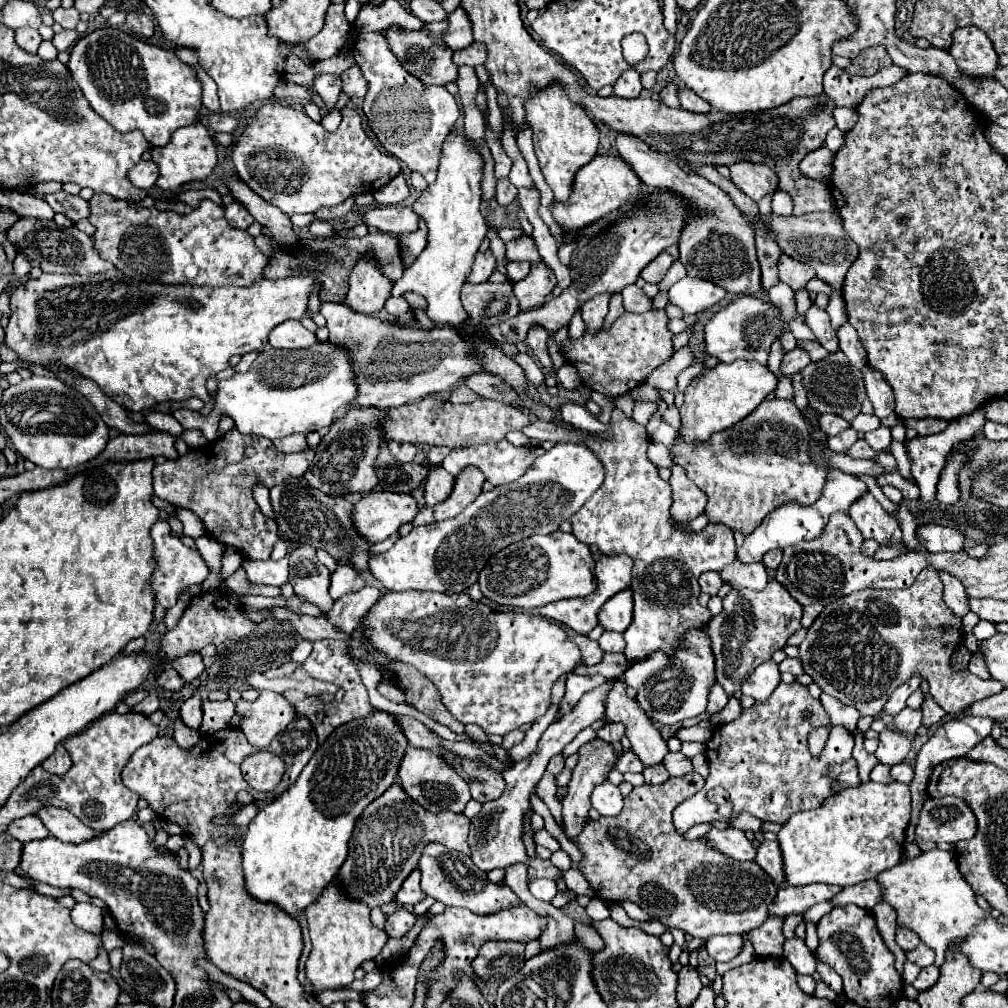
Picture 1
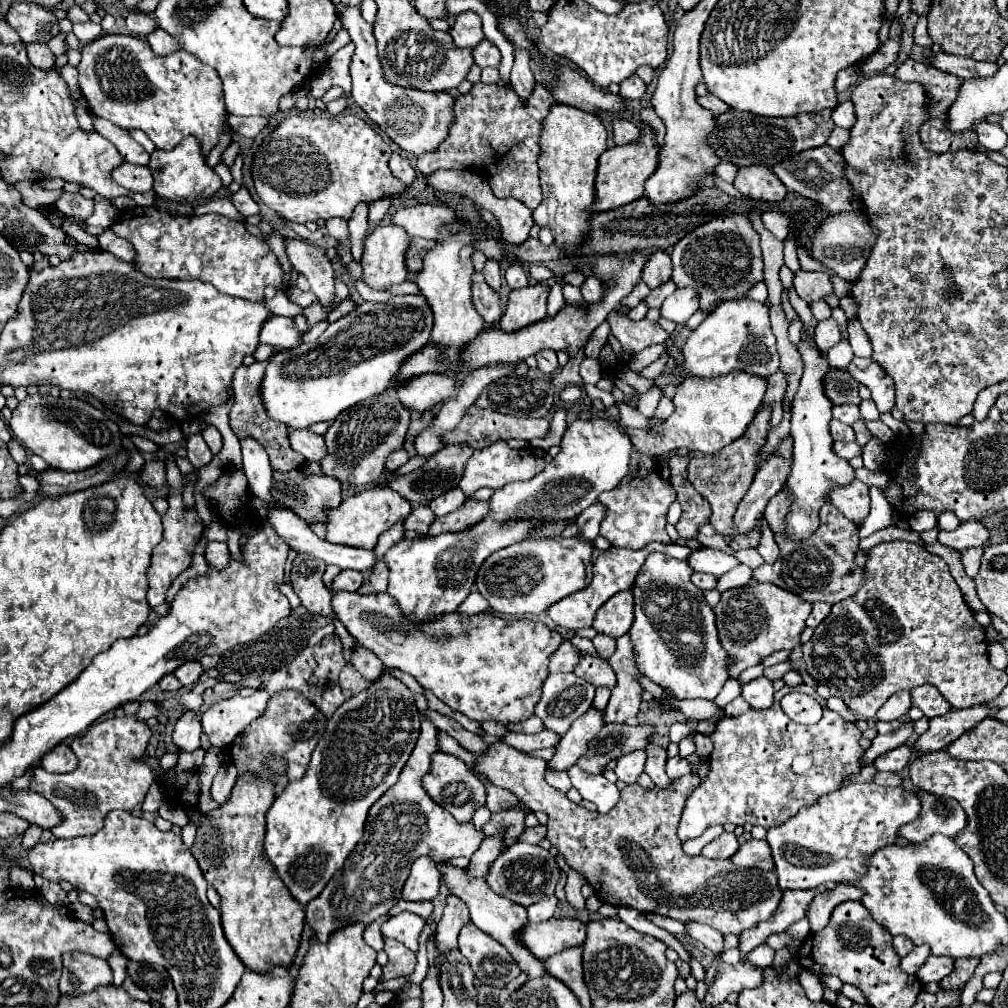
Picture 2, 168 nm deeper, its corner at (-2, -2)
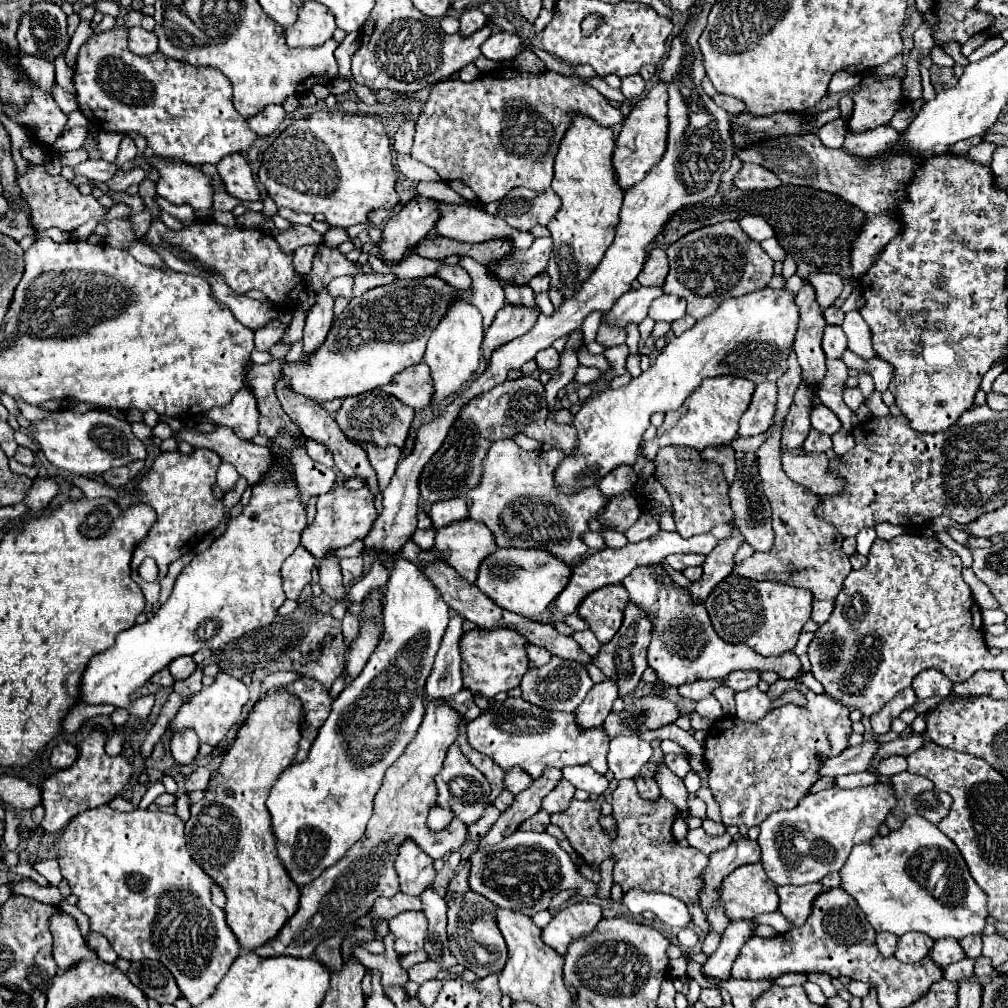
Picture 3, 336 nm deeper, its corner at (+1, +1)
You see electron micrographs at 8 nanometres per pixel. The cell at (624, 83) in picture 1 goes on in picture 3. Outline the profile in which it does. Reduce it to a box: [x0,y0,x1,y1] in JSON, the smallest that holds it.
[620,74,646,100]

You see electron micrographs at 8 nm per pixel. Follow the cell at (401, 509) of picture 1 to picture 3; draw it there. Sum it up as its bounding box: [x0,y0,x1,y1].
[300,486,376,558]

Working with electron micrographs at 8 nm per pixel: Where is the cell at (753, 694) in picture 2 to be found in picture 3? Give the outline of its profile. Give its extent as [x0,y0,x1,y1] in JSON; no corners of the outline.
[736,688,772,722]

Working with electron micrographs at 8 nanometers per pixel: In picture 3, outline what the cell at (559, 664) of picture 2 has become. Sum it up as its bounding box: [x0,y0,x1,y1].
[526,644,550,668]

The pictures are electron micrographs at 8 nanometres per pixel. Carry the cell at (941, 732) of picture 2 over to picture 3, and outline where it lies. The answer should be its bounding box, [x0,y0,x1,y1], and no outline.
[868,734,924,772]

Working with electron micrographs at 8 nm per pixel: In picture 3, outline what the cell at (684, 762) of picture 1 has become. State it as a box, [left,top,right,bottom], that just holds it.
[664,754,690,778]

